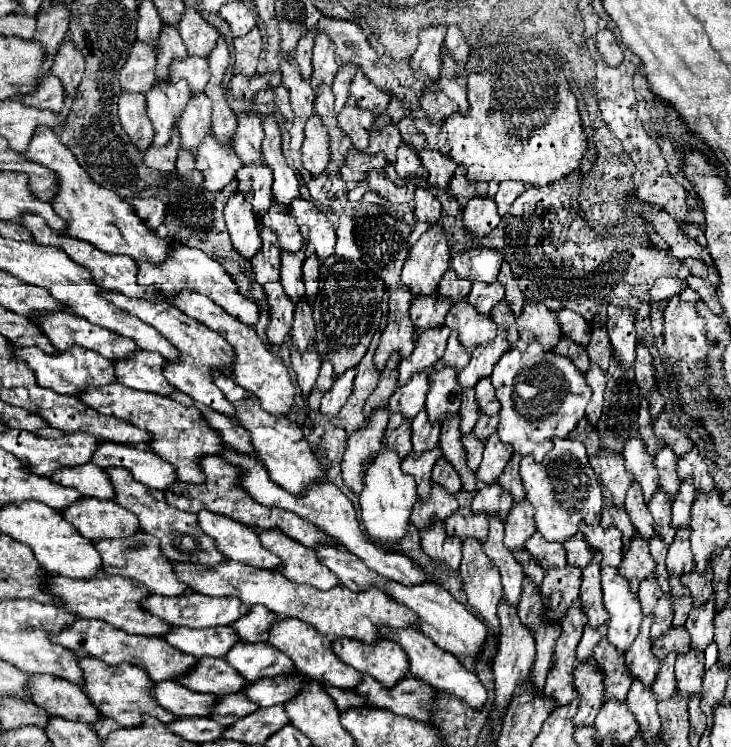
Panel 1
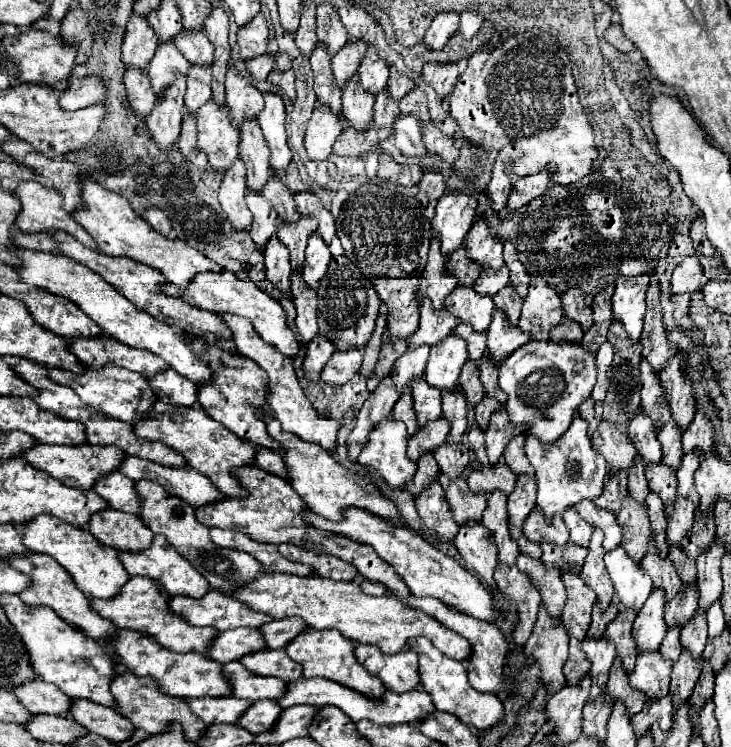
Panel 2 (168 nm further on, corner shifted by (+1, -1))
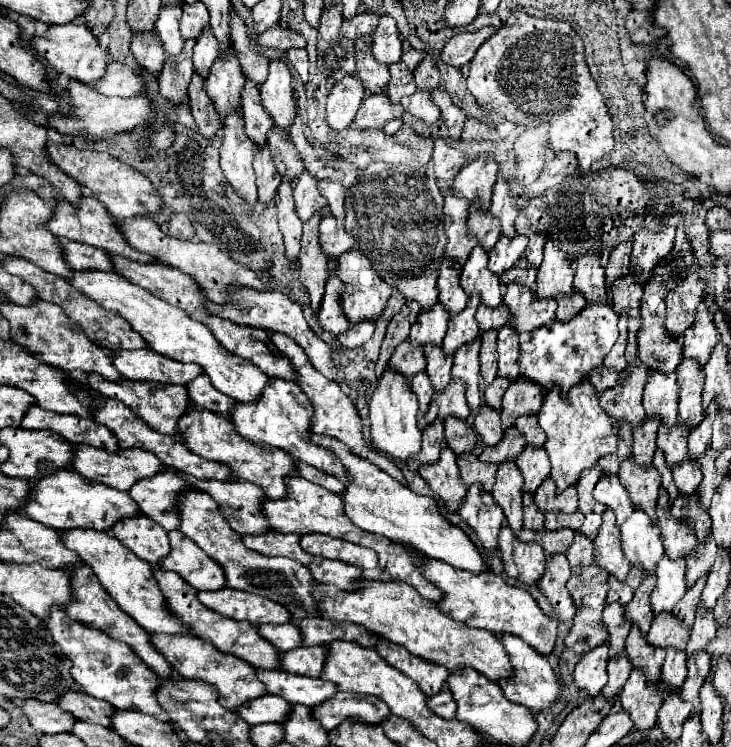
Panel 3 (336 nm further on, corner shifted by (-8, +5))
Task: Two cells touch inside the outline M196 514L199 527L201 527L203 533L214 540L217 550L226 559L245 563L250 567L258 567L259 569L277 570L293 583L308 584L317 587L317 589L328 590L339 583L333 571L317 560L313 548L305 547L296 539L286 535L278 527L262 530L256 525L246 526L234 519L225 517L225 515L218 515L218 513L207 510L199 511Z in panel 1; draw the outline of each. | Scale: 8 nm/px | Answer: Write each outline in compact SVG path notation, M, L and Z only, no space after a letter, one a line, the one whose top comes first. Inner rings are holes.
M207 510L199 511L196 514L203 533L214 540L217 550L226 559L259 569L276 570L280 564L276 555L261 546L259 538L250 529L250 526Z
M253 525L250 529L259 538L261 546L280 560L276 570L289 581L322 590L338 585L338 578L329 567L317 560L313 548L305 547L278 527L262 530Z

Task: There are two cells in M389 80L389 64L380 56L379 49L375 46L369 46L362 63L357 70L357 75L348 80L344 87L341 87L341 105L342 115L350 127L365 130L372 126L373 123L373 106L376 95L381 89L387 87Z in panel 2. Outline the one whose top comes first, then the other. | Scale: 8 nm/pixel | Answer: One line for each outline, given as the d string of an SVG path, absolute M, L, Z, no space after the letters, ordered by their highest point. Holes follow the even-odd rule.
M369 46L362 63L357 70L360 84L371 94L379 94L387 87L389 80L389 64L380 56L379 49Z
M355 76L341 87L342 115L350 127L365 130L373 123L373 106L376 95L364 89Z

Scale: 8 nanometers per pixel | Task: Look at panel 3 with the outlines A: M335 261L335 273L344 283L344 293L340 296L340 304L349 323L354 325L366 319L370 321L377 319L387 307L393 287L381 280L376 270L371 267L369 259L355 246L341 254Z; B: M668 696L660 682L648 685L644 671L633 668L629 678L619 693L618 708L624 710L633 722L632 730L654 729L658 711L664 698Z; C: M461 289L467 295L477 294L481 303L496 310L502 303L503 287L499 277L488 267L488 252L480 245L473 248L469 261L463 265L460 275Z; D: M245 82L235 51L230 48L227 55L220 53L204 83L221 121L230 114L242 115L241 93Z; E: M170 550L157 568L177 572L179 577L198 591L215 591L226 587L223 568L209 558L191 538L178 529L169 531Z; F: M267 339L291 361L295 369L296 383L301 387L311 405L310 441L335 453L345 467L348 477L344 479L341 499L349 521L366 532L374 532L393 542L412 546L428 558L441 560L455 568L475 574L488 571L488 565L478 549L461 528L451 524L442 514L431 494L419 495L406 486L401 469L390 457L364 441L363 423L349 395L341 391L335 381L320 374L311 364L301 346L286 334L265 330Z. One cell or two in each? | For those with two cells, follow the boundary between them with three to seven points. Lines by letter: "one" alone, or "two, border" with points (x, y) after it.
A: one
B: one
C: one
D: one
E: one
F: two, border (312, 432), (334, 437), (352, 453), (363, 459), (368, 459), (374, 465), (405, 484)

